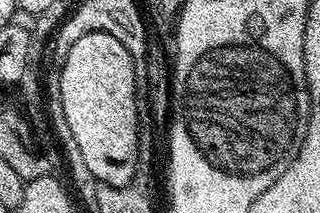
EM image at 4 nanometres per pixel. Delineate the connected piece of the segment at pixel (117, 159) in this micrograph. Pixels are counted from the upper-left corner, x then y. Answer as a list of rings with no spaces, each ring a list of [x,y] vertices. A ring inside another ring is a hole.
[[[103,31],[75,39],[67,58],[61,62],[59,91],[59,111],[63,119],[67,119],[75,143],[79,143],[87,171],[91,171],[101,185],[133,185],[139,162],[135,63],[131,51],[127,51],[115,35]]]

